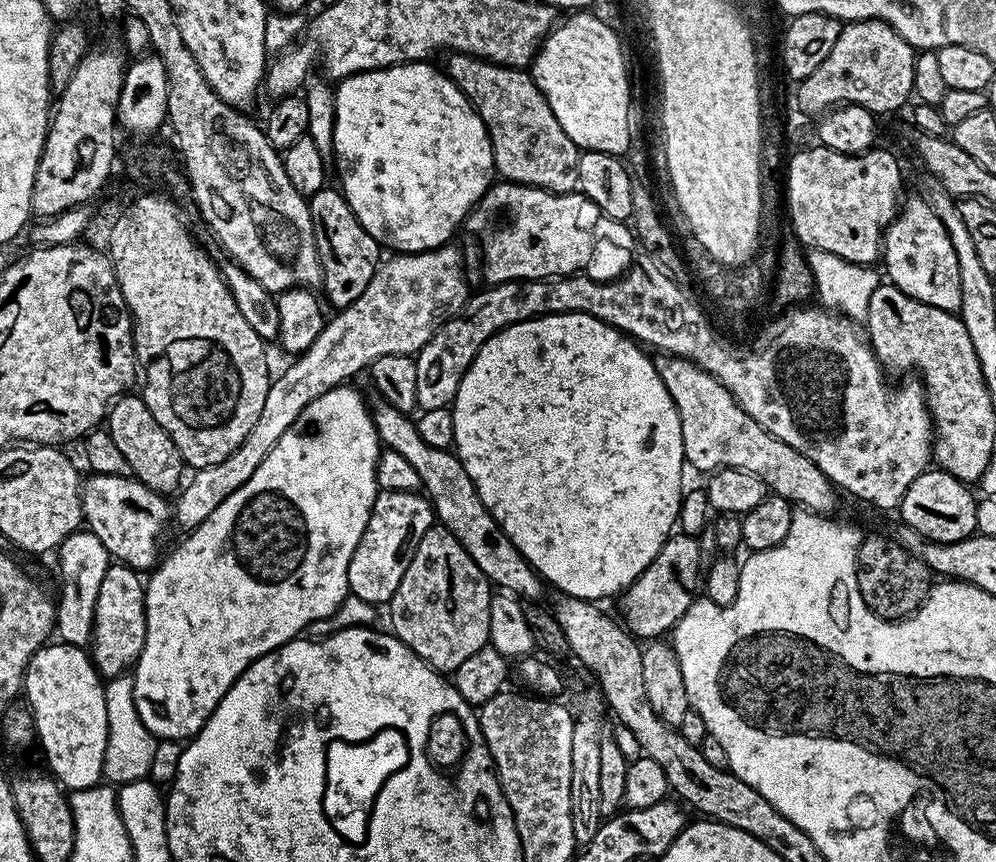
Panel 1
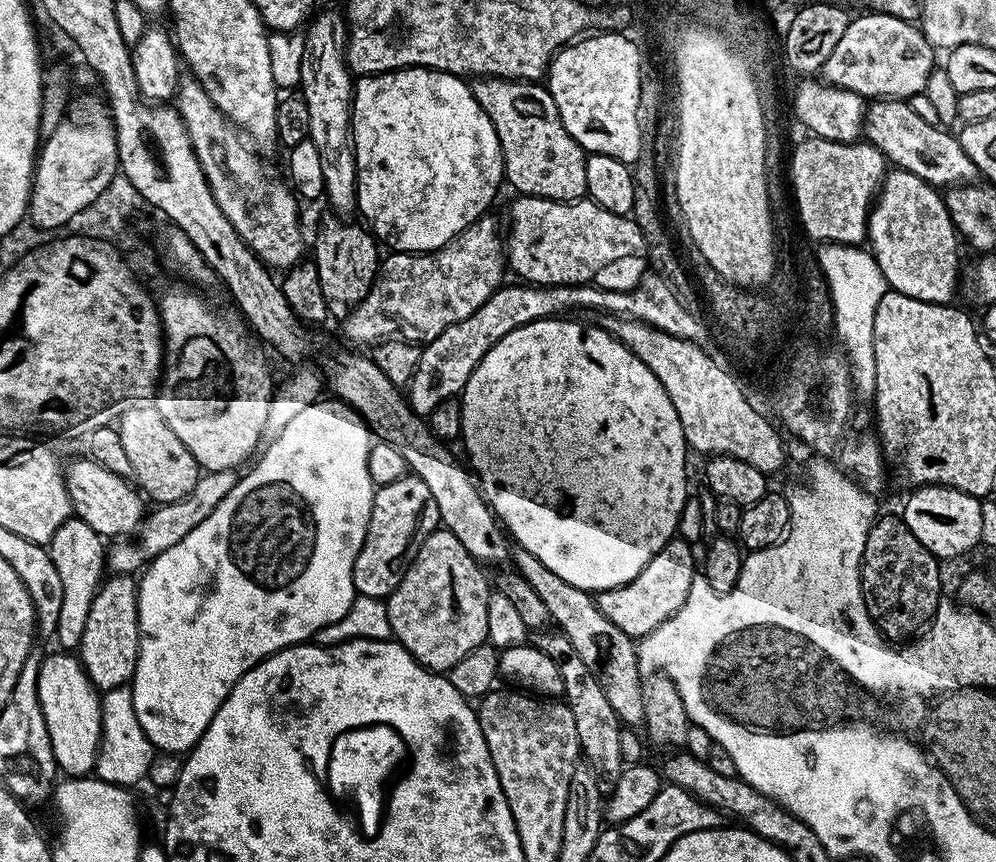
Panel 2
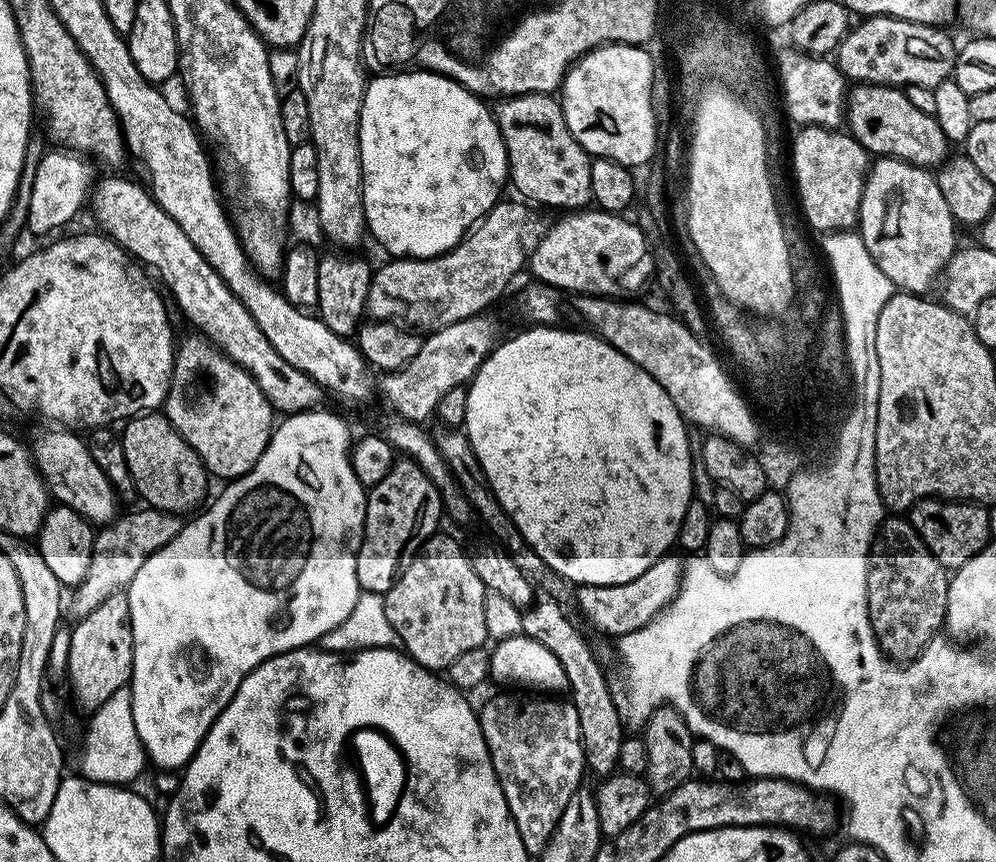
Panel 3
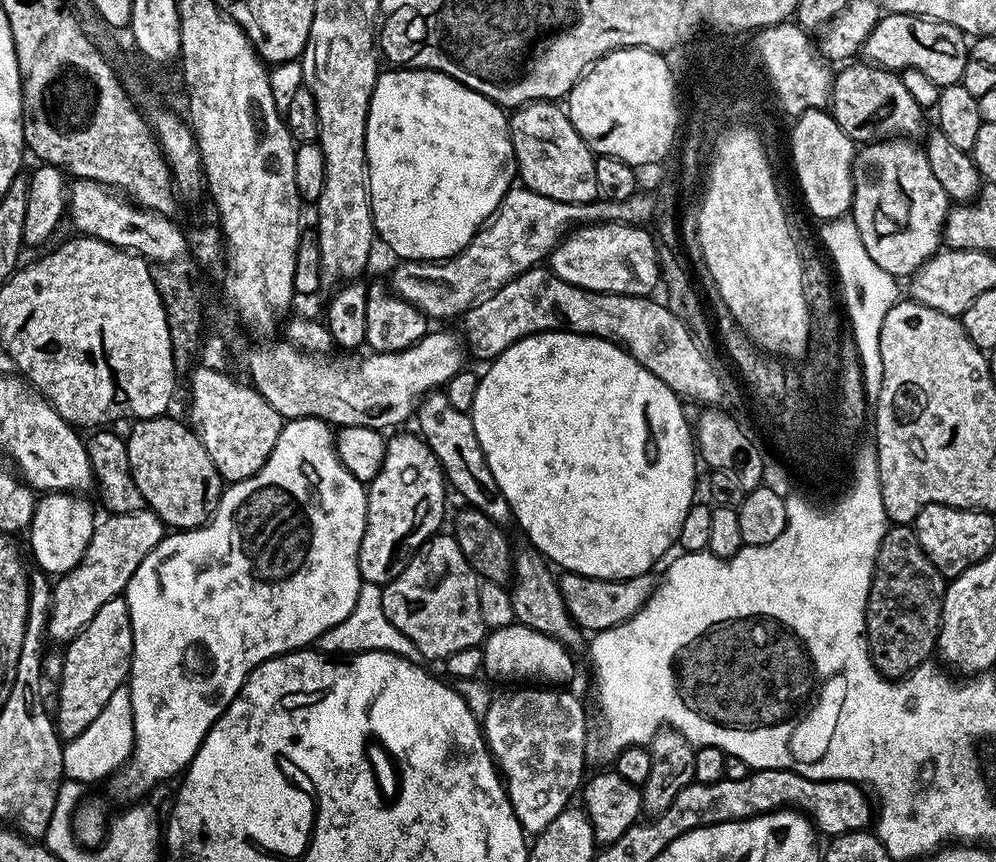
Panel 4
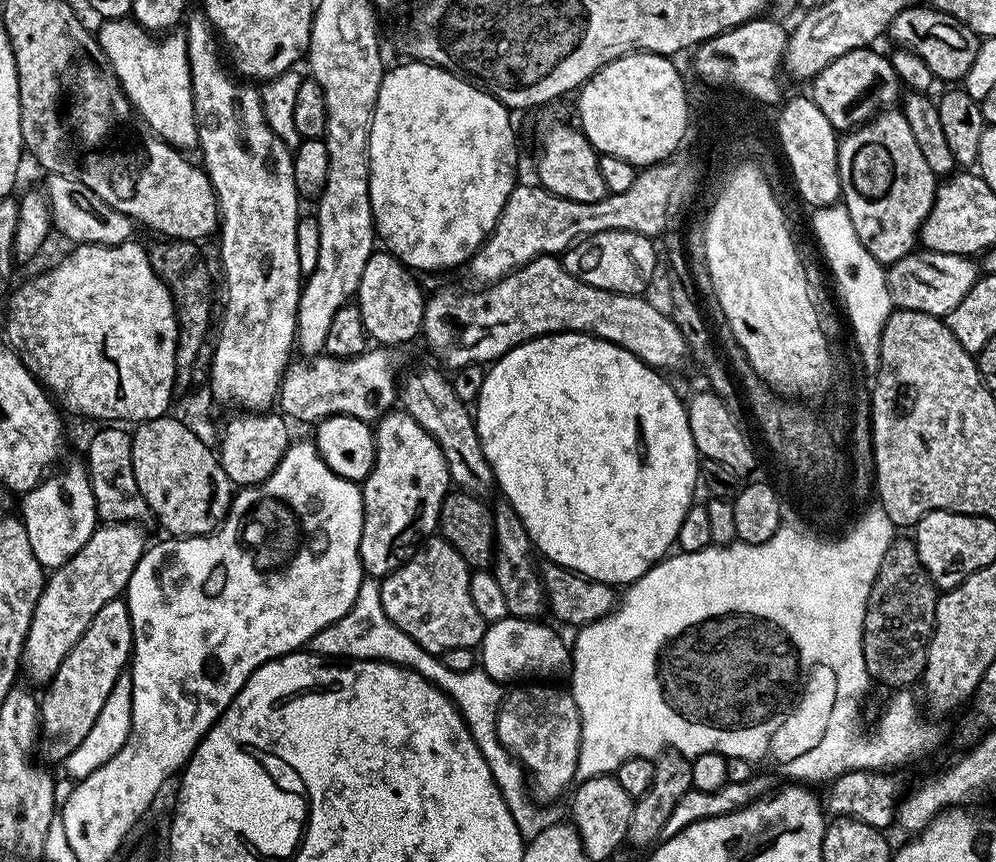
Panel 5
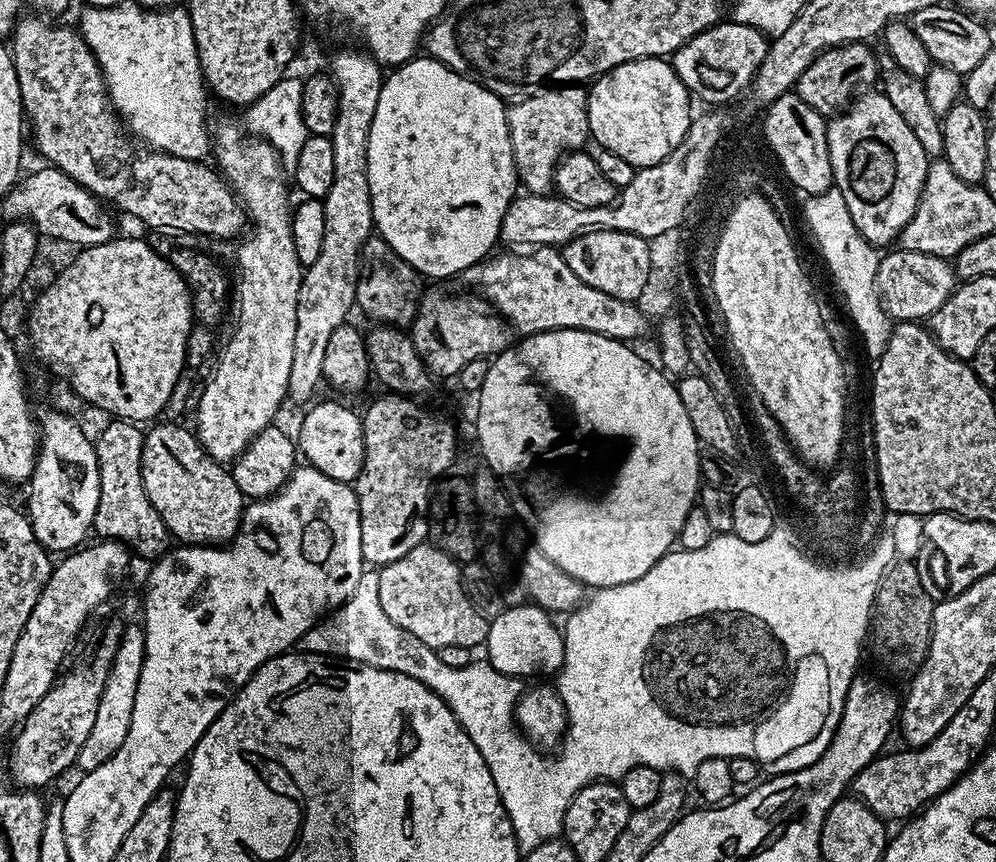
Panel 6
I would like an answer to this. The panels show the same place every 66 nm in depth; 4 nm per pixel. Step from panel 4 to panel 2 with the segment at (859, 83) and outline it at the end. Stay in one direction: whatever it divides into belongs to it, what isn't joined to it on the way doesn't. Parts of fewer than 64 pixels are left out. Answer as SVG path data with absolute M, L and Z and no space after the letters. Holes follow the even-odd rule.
M876 98L864 110L863 139L873 144L889 165L902 172L918 174L918 178L937 190L970 184L980 176L978 166L966 158L966 150L962 150L959 139L948 132L951 131L945 130L940 124L931 124L918 118L918 114L910 110L907 100Z

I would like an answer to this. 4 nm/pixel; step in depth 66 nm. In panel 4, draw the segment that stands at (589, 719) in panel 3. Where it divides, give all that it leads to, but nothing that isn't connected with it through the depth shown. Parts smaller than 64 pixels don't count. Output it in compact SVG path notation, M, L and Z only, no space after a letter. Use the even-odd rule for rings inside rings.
M521 542L517 548L515 545L510 555L512 557L510 591L514 602L515 623L525 624L530 631L537 632L540 636L553 636L554 639L561 640L564 643L561 645L573 654L583 653L586 648L585 633L572 622L566 604L562 602L559 579L554 572L552 576L553 569L549 561L534 545L527 542Z

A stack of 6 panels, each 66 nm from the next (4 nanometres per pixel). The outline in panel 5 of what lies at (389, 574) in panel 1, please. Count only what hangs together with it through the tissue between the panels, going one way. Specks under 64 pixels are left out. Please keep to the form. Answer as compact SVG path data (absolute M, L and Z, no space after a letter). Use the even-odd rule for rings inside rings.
M403 410L388 412L381 420L375 421L374 431L376 434L376 461L370 470L370 474L362 482L362 491L364 494L364 525L362 526L362 538L360 539L360 562L364 565L364 571L369 577L383 578L394 570L398 570L401 562L407 560L412 555L414 546L419 545L421 541L431 537L437 531L440 523L440 508L444 505L444 498L450 491L450 477L448 475L448 467L446 466L446 458L442 454L438 442L434 442L434 438L430 434L426 434L426 430L422 430L422 426L418 426L418 422L414 422L414 418L410 418L408 412Z

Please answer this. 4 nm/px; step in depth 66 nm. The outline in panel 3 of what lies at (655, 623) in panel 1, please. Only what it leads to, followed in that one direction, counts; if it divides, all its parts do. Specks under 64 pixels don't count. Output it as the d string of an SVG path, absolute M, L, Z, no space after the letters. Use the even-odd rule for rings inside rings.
M665 554L656 560L638 578L621 584L582 584L575 589L574 600L592 628L619 638L648 624L678 594L685 561L673 554Z

